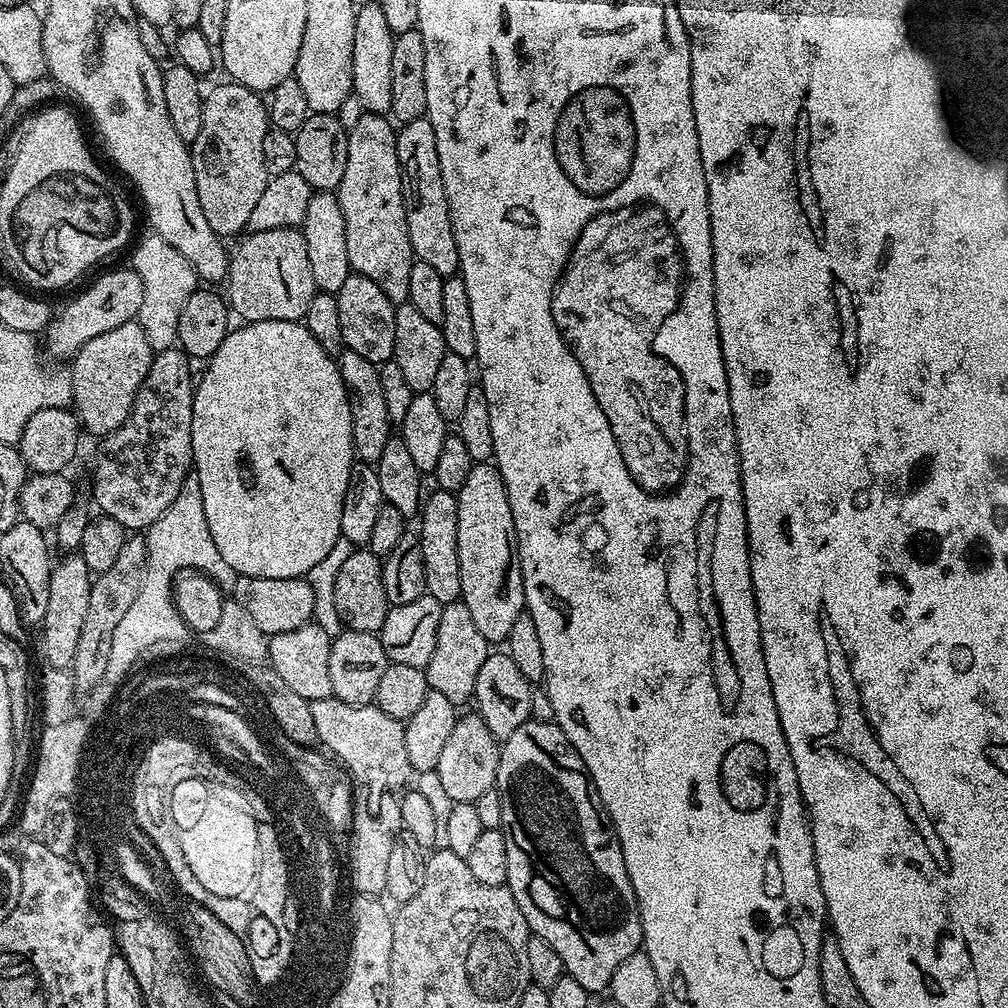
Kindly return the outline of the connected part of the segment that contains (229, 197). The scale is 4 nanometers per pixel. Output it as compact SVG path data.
M235 82L223 83L217 88L207 89L202 130L190 145L190 151L202 214L206 214L206 222L210 222L217 236L229 238L239 237L245 231L258 198L266 190L269 175L263 157L263 143L270 125L268 106L261 93Z

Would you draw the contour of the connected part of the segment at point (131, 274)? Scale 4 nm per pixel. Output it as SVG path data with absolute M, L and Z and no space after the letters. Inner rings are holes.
M131 266L116 268L113 272L104 272L85 292L80 292L64 309L53 315L51 324L46 329L48 336L48 352L56 362L68 362L90 338L98 338L98 334L106 334L106 330L114 330L114 326L122 326L127 320L136 320L142 306L142 278Z

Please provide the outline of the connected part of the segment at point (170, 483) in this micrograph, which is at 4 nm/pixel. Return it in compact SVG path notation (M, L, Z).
M164 346L153 355L152 365L146 374L146 378L142 382L142 386L138 390L138 394L134 398L134 406L130 410L130 414L126 418L126 422L122 422L122 426L118 426L118 430L114 430L110 435L103 437L99 441L100 449L96 452L96 469L92 472L92 496L96 499L96 504L100 507L99 511L105 516L114 518L114 522L118 522L126 530L146 530L158 518L162 518L162 514L166 510L166 506L170 506L170 502L174 502L174 498L178 498L178 494L182 490L182 482L186 482L186 478L193 471L192 463L192 394L194 391L194 376L192 380L192 364L193 361L189 356L176 346Z

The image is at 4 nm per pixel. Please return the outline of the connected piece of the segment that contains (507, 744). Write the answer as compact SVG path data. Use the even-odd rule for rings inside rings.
M530 718L522 722L522 726L518 726L518 730L514 730L514 734L510 734L501 743L495 787L502 798L502 822L499 829L506 838L506 870L508 871L506 887L514 894L514 902L518 902L518 910L522 910L526 918L529 933L542 938L557 952L558 958L562 958L564 963L565 973L572 976L574 982L578 982L578 986L585 988L589 994L600 991L603 993L608 983L614 978L614 970L618 970L618 966L622 966L622 962L626 962L630 954L641 951L644 935L634 886L630 886L630 878L626 874L626 862L622 858L620 839L616 837L616 832L612 829L612 820L608 817L604 803L592 787L592 781L588 778L588 771L584 768L582 758L578 758L574 746L570 746L570 738L566 738L566 734L555 722Z

